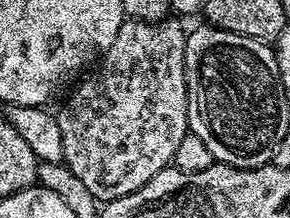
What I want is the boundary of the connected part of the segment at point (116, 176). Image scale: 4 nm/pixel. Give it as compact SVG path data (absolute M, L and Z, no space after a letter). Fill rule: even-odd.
M175 17L158 21L124 18L113 45L98 60L95 72L57 111L61 125L63 163L89 189L96 201L120 199L145 185L174 160L181 137L189 133L189 97L185 85L187 31Z

